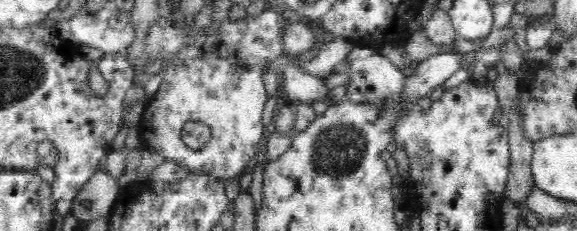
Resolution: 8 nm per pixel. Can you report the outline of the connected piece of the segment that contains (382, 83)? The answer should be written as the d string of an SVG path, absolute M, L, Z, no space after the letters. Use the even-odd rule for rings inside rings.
M355 46L349 50L348 60L352 62L347 72L349 85L345 96L348 99L363 103L399 97L405 74L374 47Z

